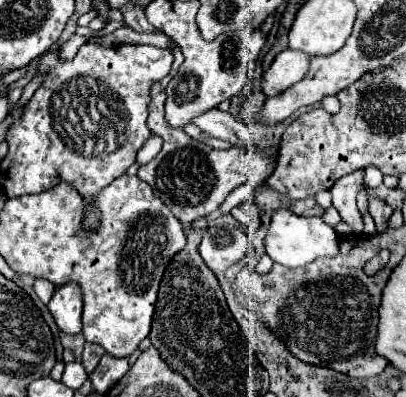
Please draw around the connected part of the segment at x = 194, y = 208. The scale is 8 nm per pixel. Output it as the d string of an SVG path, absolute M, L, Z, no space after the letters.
M173 43L173 56L174 61L167 77L151 85L151 103L149 103L149 119L147 119L151 133L163 139L163 149L151 163L139 167L137 177L153 187L153 193L171 209L171 213L183 223L183 227L189 227L195 219L207 217L211 211L215 211L227 199L227 195L239 185L251 179L255 179L255 183L267 181L271 177L271 171L275 169L279 145L277 145L277 153L261 153L259 149L253 149L251 153L251 151L241 151L239 147L229 147L227 151L215 151L205 143L191 139L181 129L167 127L165 87L177 74L179 65L183 63L183 53L175 43Z

